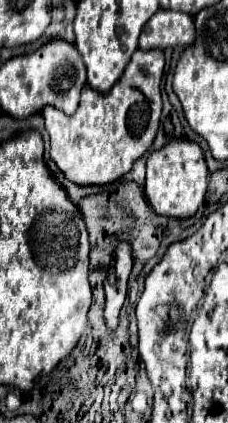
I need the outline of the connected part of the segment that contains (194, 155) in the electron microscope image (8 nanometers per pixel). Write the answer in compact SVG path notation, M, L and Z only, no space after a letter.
M177 139L157 151L151 151L147 157L145 195L157 215L179 217L179 219L193 217L205 199L207 181L209 181L209 169L203 151L197 143Z

